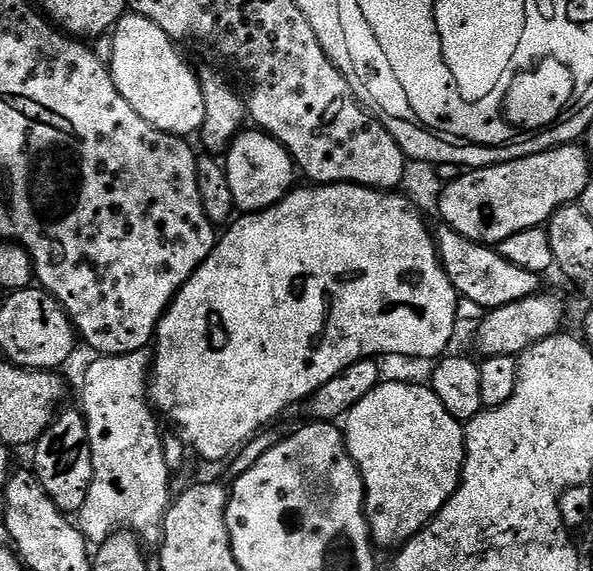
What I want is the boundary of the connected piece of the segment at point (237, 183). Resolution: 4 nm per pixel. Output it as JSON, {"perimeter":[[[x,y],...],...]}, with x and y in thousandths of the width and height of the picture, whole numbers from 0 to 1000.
{"perimeter":[[[438,228],[420,229],[401,235],[376,273],[390,340],[396,340],[400,364],[413,375],[462,364],[497,327],[497,289],[487,264],[462,238]]]}

